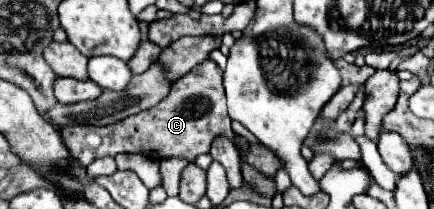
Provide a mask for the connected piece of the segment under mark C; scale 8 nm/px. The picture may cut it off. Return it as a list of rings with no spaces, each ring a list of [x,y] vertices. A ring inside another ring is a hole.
[[[205,59],[201,65],[197,65],[191,73],[185,73],[173,83],[173,93],[161,101],[161,105],[155,105],[153,109],[147,109],[145,113],[127,117],[125,121],[117,121],[117,125],[105,125],[105,127],[89,127],[89,125],[73,125],[73,127],[63,127],[61,137],[67,145],[67,149],[81,161],[85,167],[99,157],[115,157],[117,153],[141,153],[151,159],[165,159],[165,157],[185,157],[187,161],[193,161],[201,153],[209,153],[211,141],[217,135],[225,135],[231,141],[235,141],[235,133],[231,131],[231,119],[225,109],[225,91],[223,91],[223,81],[221,81],[221,67]]]

